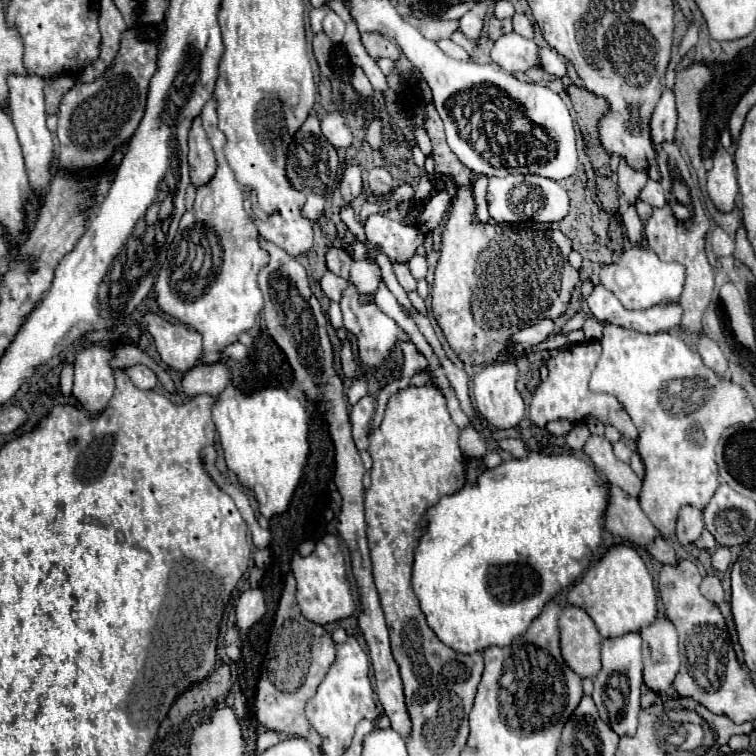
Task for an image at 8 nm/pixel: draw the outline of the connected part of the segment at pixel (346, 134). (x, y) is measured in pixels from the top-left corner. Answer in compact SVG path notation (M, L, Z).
M329 113L323 121L321 121L321 131L323 137L335 147L335 149L343 149L347 145L351 145L353 137L351 137L351 129L345 123L345 117L341 113Z

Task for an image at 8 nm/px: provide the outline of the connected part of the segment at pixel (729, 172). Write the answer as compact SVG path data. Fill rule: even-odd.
M723 147L717 149L713 157L713 169L707 173L707 193L719 211L729 213L735 207L735 197L739 193L737 173L733 157Z

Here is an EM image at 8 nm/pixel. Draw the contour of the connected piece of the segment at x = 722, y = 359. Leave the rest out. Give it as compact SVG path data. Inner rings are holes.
M705 333L699 335L699 343L697 343L697 351L703 357L705 365L715 369L719 375L727 375L727 357L723 355L723 351L719 349L719 345L707 337Z

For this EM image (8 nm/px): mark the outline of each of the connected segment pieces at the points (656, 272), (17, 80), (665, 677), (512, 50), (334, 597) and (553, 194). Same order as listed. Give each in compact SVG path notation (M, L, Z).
M635 245L623 251L617 263L605 265L599 273L599 279L601 279L601 285L607 291L611 291L623 303L625 309L649 309L661 303L679 301L679 295L685 283L685 267L677 261L663 263L653 249Z
M11 73L9 79L9 113L13 117L15 129L17 129L17 137L19 143L23 147L23 157L25 157L25 167L29 173L29 181L31 187L37 195L43 195L45 189L49 187L49 179L51 179L51 171L49 171L49 163L53 159L53 135L45 125L45 95L43 95L43 79L39 75L17 75Z
M657 619L643 629L643 683L653 693L663 693L679 671L677 633L671 621Z
M517 33L499 37L491 49L491 59L507 73L525 73L533 67L541 67L539 47L533 39L525 39Z
M325 535L321 541L317 541L315 551L311 555L307 557L295 555L291 561L291 569L297 579L297 605L305 619L317 625L327 625L353 615L357 605L351 595L351 585L347 581L345 557L341 553L339 539L335 535Z
M507 175L503 179L491 177L487 189L489 215L495 223L515 223L515 221L561 221L571 211L571 199L567 191L551 179L537 175Z

